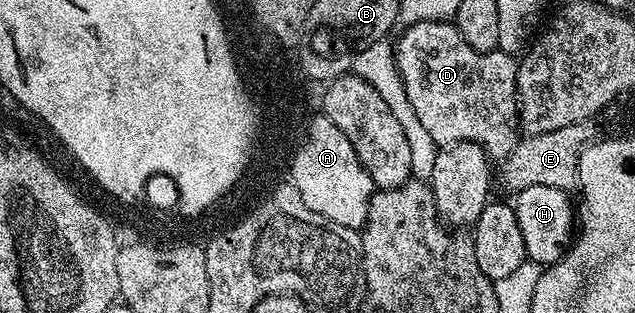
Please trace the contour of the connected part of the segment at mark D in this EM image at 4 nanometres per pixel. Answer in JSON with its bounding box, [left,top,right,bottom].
[394,21,520,160]

